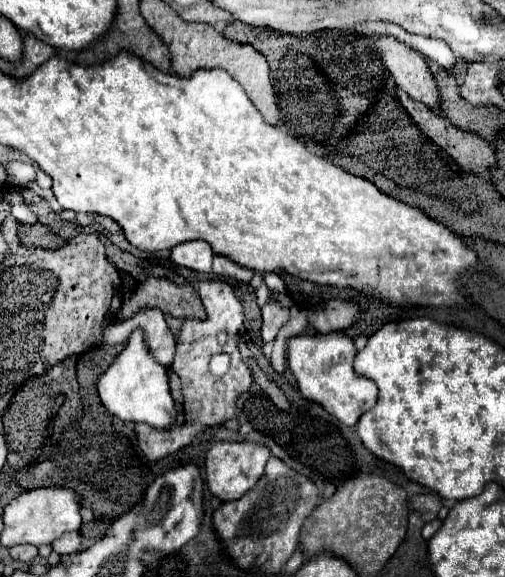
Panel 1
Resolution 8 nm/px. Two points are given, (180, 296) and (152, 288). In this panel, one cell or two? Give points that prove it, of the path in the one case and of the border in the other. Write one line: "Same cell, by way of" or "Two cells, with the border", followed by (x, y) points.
Same cell, by way of (166, 291)

